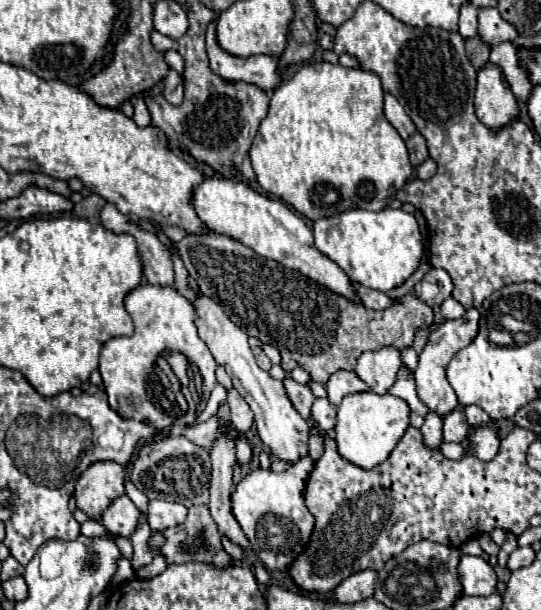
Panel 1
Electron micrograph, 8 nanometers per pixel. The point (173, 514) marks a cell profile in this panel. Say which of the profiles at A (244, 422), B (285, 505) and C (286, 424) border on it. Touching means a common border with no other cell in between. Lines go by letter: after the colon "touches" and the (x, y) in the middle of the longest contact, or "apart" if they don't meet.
A: apart
B: apart
C: apart

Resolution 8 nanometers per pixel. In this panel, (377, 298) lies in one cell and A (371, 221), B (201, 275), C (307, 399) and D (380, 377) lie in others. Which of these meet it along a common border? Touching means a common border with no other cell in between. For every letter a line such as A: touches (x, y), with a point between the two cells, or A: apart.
A: touches (369, 287)
B: touches (381, 309)
C: apart
D: apart

